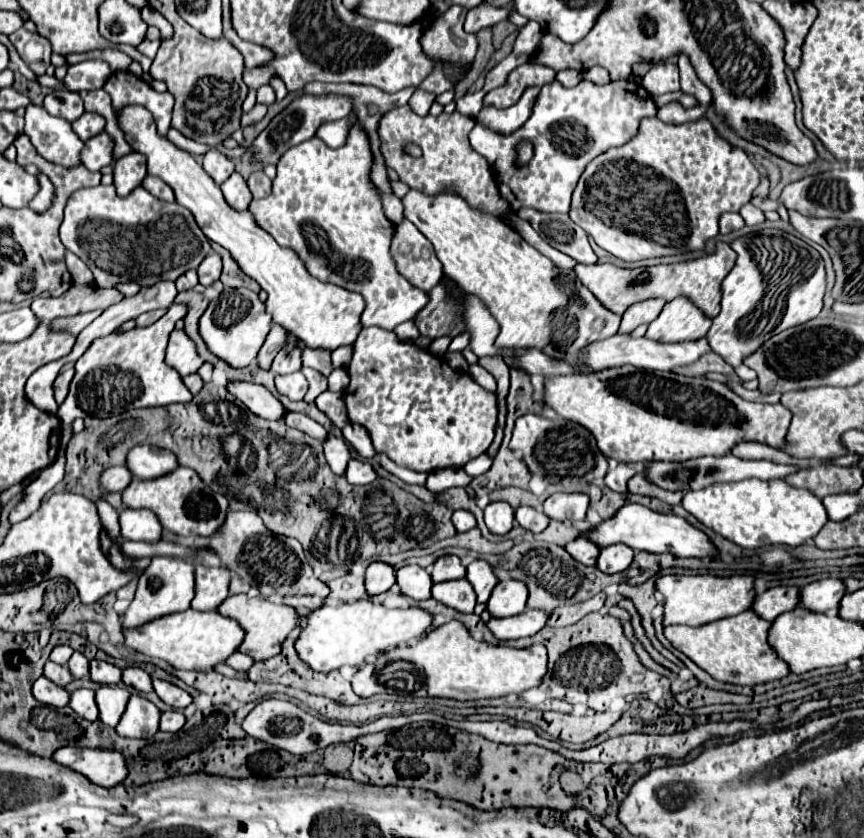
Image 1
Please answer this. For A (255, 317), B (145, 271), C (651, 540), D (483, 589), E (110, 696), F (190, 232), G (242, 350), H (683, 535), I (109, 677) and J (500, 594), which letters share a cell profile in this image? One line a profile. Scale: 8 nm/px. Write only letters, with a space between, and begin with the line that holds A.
A G
B F
C H
D
E
I
J

